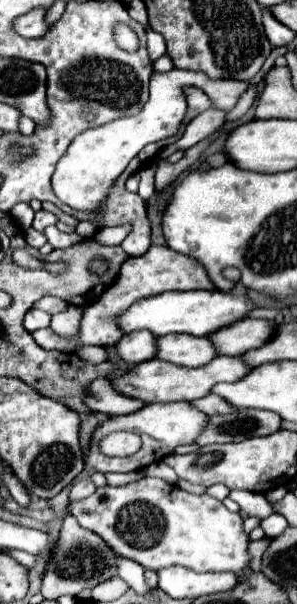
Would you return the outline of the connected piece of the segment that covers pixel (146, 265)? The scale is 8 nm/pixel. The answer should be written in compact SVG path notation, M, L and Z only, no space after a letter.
M151 246L143 256L137 258L127 258L121 266L119 278L117 282L107 288L99 300L95 300L93 304L85 306L83 310L83 320L81 320L81 330L79 330L79 338L61 338L57 334L53 334L49 328L47 330L37 330L31 336L35 338L35 342L39 346L43 346L45 350L61 350L61 352L73 352L75 344L95 344L95 346L113 346L123 332L117 328L115 318L127 310L133 302L153 296L153 294L161 294L161 292L169 292L169 290L217 290L215 284L209 280L207 272L203 270L203 266L199 262L195 262L189 256L177 254L173 250L169 250L167 246Z

